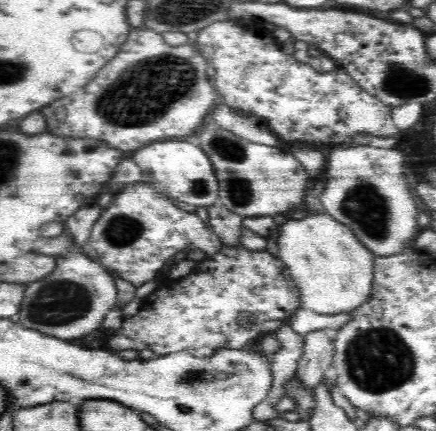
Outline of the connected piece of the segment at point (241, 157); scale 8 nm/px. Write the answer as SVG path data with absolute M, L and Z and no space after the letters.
M204 130L198 134L201 150L213 163L219 185L219 204L240 216L274 216L302 206L304 188L311 178L291 152L249 142L228 130Z

